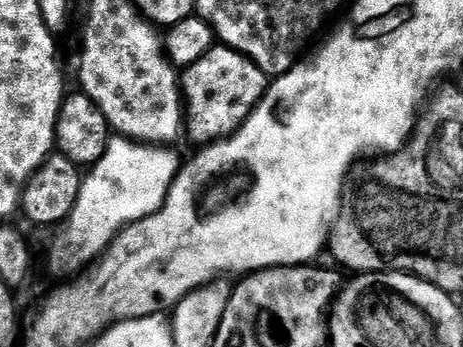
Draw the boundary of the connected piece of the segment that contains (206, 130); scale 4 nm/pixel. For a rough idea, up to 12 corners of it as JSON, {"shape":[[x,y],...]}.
{"shape":[[223,44],[182,74],[186,134],[223,140],[269,75]]}

